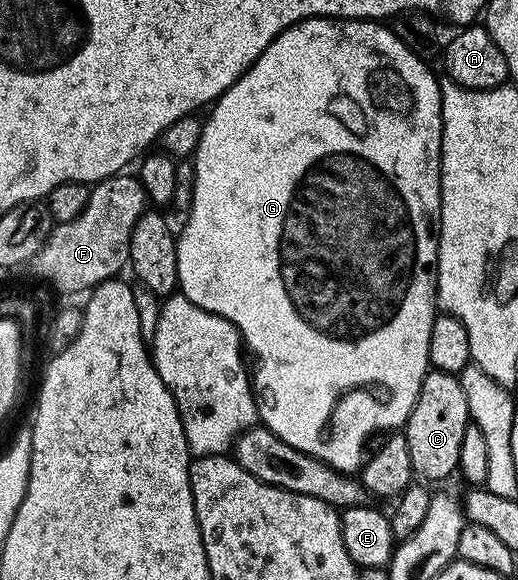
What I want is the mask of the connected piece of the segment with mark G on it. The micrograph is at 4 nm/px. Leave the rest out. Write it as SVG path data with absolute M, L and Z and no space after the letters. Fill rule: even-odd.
M314 16L314 17L313 17L313 19L311 19L311 20L302 20L302 22L301 22L301 23L300 23L300 24L294 24L294 25L293 25L293 27L292 27L292 28L287 28L287 29L286 29L286 30L285 30L285 31L284 31L284 32L282 32L282 33L281 33L281 35L279 35L279 36L278 36L278 37L277 37L277 38L276 38L276 40L275 40L275 41L274 41L274 42L273 42L273 43L271 43L271 44L270 44L270 45L269 45L269 47L267 47L267 48L266 48L266 49L265 49L265 51L263 51L263 52L262 52L262 54L260 54L260 55L259 55L259 57L258 57L258 58L257 58L257 62L256 62L256 63L255 63L255 64L254 64L254 66L252 66L252 67L251 67L251 68L250 68L250 69L249 69L249 71L248 71L248 72L247 72L247 73L246 73L246 74L245 74L245 75L243 75L243 76L242 76L242 77L241 77L241 78L240 78L240 79L239 79L239 81L238 81L238 82L237 82L237 83L235 83L235 85L234 85L234 86L232 86L232 87L231 87L231 88L230 88L230 89L229 89L229 90L228 90L228 91L227 91L227 92L225 92L225 93L223 93L223 95L222 95L222 96L220 96L220 97L219 97L219 99L218 99L218 100L216 100L216 101L214 101L214 104L213 104L213 107L212 107L212 108L211 108L211 109L210 109L210 111L208 111L208 112L207 112L207 113L206 113L206 115L207 115L207 114L208 114L208 116L205 116L205 119L204 119L204 120L203 120L203 133L202 133L202 134L201 134L201 142L200 142L200 143L199 143L199 145L198 145L198 146L197 146L197 150L196 150L196 151L195 151L195 155L194 155L194 157L193 157L193 163L194 163L194 165L195 165L195 193L194 193L194 194L193 194L193 198L192 198L192 199L191 199L191 211L190 211L190 212L188 212L188 213L186 213L186 216L185 216L185 220L187 220L187 225L185 225L185 226L184 226L184 228L183 228L183 233L182 233L182 232L181 232L181 231L180 231L180 232L179 232L179 233L178 233L178 236L177 236L177 274L178 274L178 275L179 275L179 287L178 287L178 291L179 291L179 292L180 292L180 293L182 293L182 295L184 295L184 296L187 296L187 297L188 297L188 298L189 298L189 299L191 299L191 300L192 300L192 302L194 302L194 304L196 304L196 306L197 306L197 307L199 307L199 308L204 308L204 309L205 309L205 310L209 310L209 311L210 311L210 312L212 312L212 313L213 313L213 314L217 314L217 315L218 315L218 316L220 316L220 317L221 317L221 318L225 318L225 319L226 319L226 320L228 320L228 322L230 322L230 324L231 324L231 325L232 325L232 326L234 326L234 328L235 328L235 329L237 329L237 331L238 331L238 332L239 332L239 334L240 334L240 337L241 337L241 339L242 339L242 341L243 341L243 343L244 343L244 345L245 345L245 348L246 348L246 351L247 351L247 352L248 352L248 353L250 353L250 355L251 355L251 352L252 352L252 354L253 354L253 355L255 355L255 368L254 368L254 364L253 364L253 391L254 391L254 393L255 393L255 411L256 411L256 413L257 413L257 416L258 416L258 419L259 419L259 420L260 420L260 421L261 421L261 424L262 424L262 427L264 427L264 428L268 428L268 429L269 429L269 431L270 431L270 432L272 432L272 433L273 433L273 434L277 434L277 438L281 438L281 442L289 442L289 446L293 446L293 447L294 447L294 448L296 448L296 449L297 449L297 450L301 450L301 451L302 451L302 452L304 452L304 453L305 453L305 454L309 454L309 455L310 455L310 456L315 456L315 457L317 457L317 459L319 459L319 461L321 461L321 463L322 463L322 464L328 464L328 465L329 465L329 467L331 467L331 468L333 468L333 469L335 469L335 471L337 471L337 472L342 472L342 473L344 473L344 474L355 474L355 473L358 473L358 472L359 472L359 471L360 471L360 469L362 469L362 467L363 467L363 465L364 465L364 463L365 463L365 455L364 455L364 456L363 456L363 447L365 447L365 446L366 446L366 444L367 444L367 439L369 439L369 438L370 438L370 436L375 436L375 435L377 435L377 434L378 434L378 432L383 432L383 431L385 431L385 430L386 430L386 428L399 428L399 429L402 429L402 428L403 428L403 427L404 427L404 425L406 425L406 423L407 423L407 419L408 419L408 418L409 418L409 414L410 414L410 413L411 413L411 411L412 411L412 410L413 410L413 406L414 406L414 405L415 405L415 403L416 403L416 402L417 402L417 394L418 394L418 393L419 393L419 391L420 391L420 390L421 390L421 386L422 386L422 385L423 385L423 380L424 380L424 379L425 379L425 377L427 377L427 373L428 373L428 371L429 371L429 365L428 365L428 363L427 363L427 359L428 359L428 358L429 358L429 330L433 330L433 322L434 322L434 321L435 321L435 318L436 318L436 315L437 315L437 276L436 276L436 273L435 273L435 272L434 272L434 271L433 271L433 269L434 269L434 268L435 268L435 267L436 267L436 265L438 265L438 262L439 262L439 237L438 237L438 235L437 235L437 221L438 221L438 218L439 218L439 211L440 211L440 210L441 210L441 194L442 194L442 193L443 193L443 187L442 187L442 186L441 186L441 178L440 178L440 177L439 177L439 159L440 159L440 158L441 158L441 142L442 142L442 141L443 141L443 115L442 115L442 114L441 114L441 90L440 90L440 89L439 89L439 82L440 82L440 77L439 77L439 76L438 76L438 75L436 75L436 76L434 76L434 74L433 74L433 73L431 73L431 72L430 72L430 70L429 70L429 69L427 69L427 67L429 67L429 64L428 64L428 61L425 61L425 60L423 60L423 59L422 59L422 58L421 58L421 57L419 57L419 56L418 56L418 55L417 55L417 54L413 54L413 50L409 50L409 46L405 46L405 42L401 42L401 38L397 38L397 34L396 34L396 33L395 33L395 32L392 32L392 31L391 31L391 29L390 29L390 27L388 27L388 25L387 25L387 24L386 24L386 23L383 23L383 22L376 22L376 21L374 21L374 20L336 20L336 19L334 19L334 18L332 18L332 17L330 17L330 16Z

